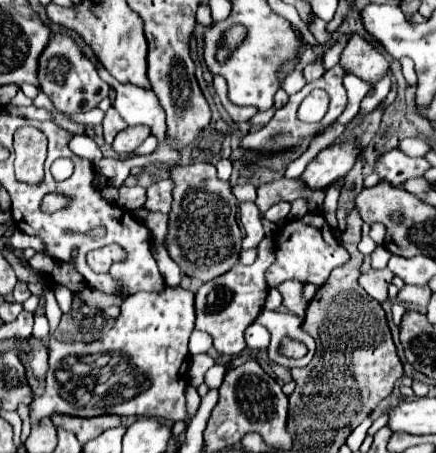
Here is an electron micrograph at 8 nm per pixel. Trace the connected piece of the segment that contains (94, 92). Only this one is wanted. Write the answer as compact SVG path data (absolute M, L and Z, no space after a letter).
M56 33L52 35L48 47L44 49L44 53L40 55L40 67L38 67L38 79L40 85L44 89L44 93L52 99L54 107L66 115L74 115L74 113L86 113L90 109L94 109L100 99L108 97L110 85L104 83L98 75L98 71L94 69L94 65L82 55L82 51L78 49L78 45L74 43L72 37L64 35L64 33Z

